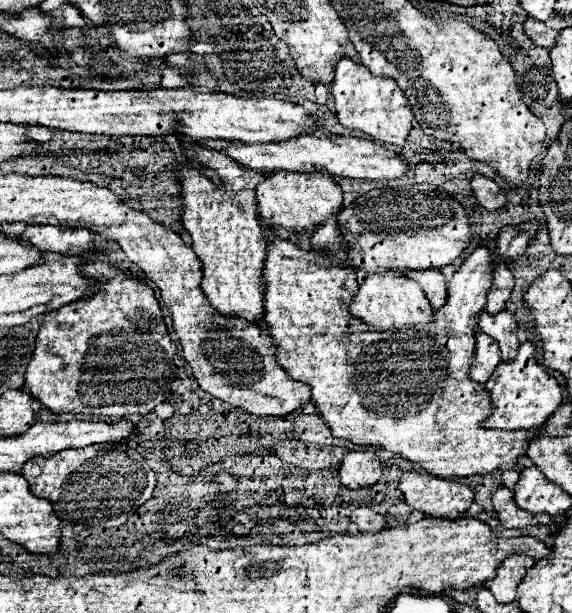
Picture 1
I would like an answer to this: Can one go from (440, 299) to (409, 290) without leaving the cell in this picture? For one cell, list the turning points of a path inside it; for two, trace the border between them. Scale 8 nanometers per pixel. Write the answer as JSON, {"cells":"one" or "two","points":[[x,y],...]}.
{"cells":"two","points":[[404,273],[408,278],[411,278],[420,285],[435,311]]}

